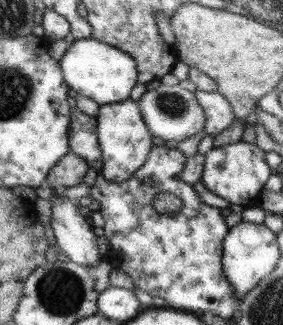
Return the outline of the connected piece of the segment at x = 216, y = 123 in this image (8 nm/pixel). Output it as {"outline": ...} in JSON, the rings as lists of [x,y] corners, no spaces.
{"outline":[[[195,90],[194,95],[205,115],[203,130],[205,133],[213,136],[219,134],[221,130],[225,130],[227,126],[231,126],[234,114],[224,96],[217,92],[201,92],[199,90]]]}

